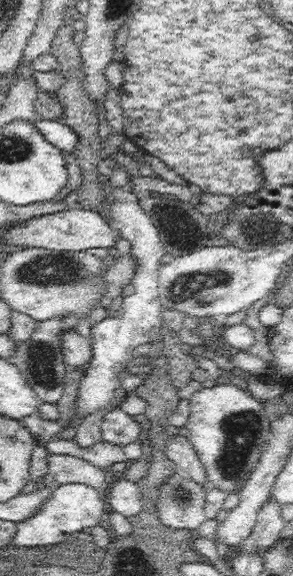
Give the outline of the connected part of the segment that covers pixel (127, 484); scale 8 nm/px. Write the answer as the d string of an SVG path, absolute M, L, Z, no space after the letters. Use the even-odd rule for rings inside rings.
M120 476L111 479L106 500L115 512L122 513L125 517L141 513L143 509L141 498L142 493L134 481L123 479Z

